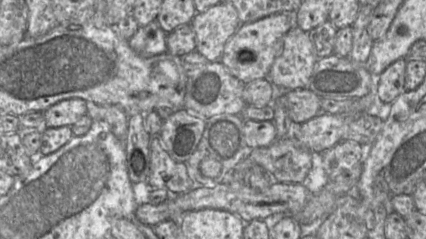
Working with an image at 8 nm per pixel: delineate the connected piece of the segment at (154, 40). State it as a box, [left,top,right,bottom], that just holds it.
[128,20,167,57]

